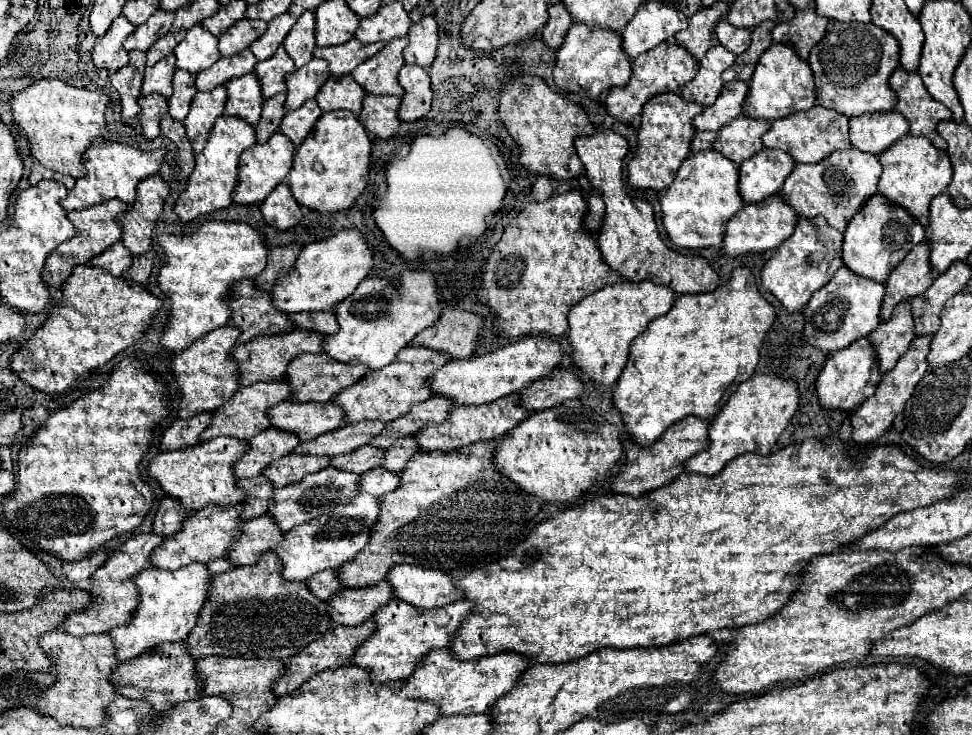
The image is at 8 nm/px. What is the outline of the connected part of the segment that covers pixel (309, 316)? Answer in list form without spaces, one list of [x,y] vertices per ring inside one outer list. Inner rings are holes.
[[[310,311],[310,313],[292,313],[290,321],[296,323],[296,327],[300,329],[308,329],[314,333],[336,333],[338,331],[338,323],[334,319],[332,311]]]

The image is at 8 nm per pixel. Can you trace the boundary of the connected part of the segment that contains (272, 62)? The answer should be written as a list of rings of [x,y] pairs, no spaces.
[[[280,45],[278,51],[266,59],[266,61],[258,61],[254,67],[254,73],[260,77],[260,85],[262,85],[262,95],[264,99],[274,97],[276,93],[286,93],[286,85],[284,85],[284,75],[292,73],[296,67],[292,63],[292,59],[288,57],[288,53],[284,51],[284,47]]]

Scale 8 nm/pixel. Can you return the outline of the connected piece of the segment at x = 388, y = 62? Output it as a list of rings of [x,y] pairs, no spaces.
[[[398,37],[388,41],[378,53],[376,57],[366,59],[364,63],[360,63],[354,71],[352,77],[356,79],[356,83],[372,93],[372,95],[396,95],[402,97],[404,89],[398,83],[398,71],[404,65],[404,57],[402,57],[402,49],[408,45],[406,37]]]

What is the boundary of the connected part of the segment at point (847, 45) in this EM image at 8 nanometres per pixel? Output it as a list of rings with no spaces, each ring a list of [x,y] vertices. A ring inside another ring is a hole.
[[[830,21],[824,39],[812,47],[808,57],[808,65],[814,73],[818,105],[836,109],[850,119],[864,113],[882,113],[894,109],[896,95],[888,87],[888,79],[900,65],[898,53],[898,41],[872,23]]]

